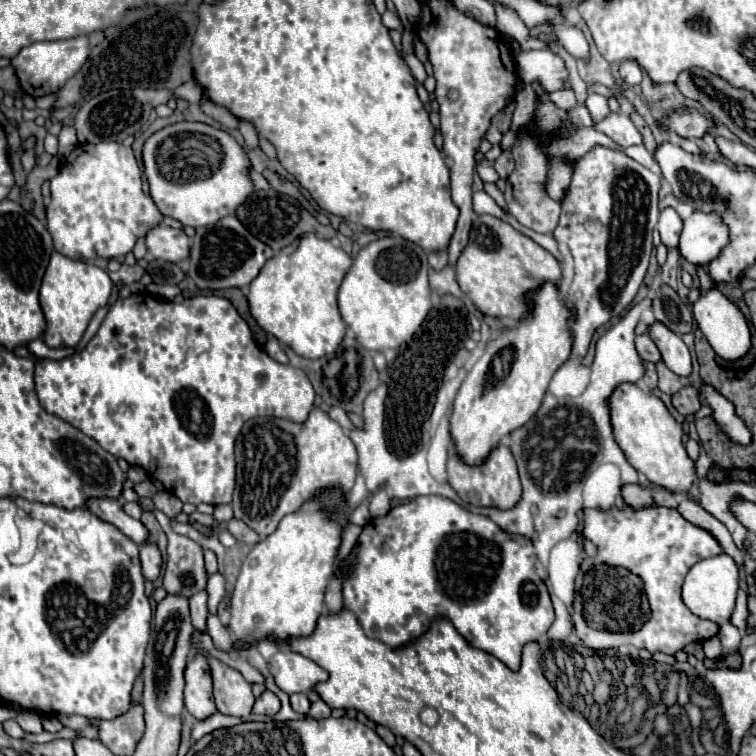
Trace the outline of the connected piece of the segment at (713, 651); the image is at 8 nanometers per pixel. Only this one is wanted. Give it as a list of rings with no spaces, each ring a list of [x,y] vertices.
[[[717,636],[707,638],[703,642],[703,652],[705,652],[707,658],[719,658],[721,656],[721,640]]]

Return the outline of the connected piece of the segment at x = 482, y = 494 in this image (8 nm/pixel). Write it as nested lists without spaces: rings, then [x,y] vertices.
[[[449,442],[449,460],[447,460],[447,482],[457,490],[463,502],[473,506],[497,506],[497,508],[511,508],[511,504],[519,502],[521,484],[517,476],[517,466],[511,450],[503,444],[491,450],[487,460],[477,466],[469,466],[461,460],[455,450],[455,444]]]

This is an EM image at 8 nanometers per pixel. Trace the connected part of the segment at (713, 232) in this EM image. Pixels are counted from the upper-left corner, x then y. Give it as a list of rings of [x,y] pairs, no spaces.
[[[693,212],[683,226],[679,252],[691,264],[709,264],[729,244],[729,226],[717,212]]]

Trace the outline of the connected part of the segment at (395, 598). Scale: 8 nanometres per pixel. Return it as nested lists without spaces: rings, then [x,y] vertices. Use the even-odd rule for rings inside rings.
[[[417,496],[415,500],[409,500],[409,502],[403,502],[399,506],[395,506],[387,516],[383,518],[375,518],[371,520],[359,540],[357,540],[357,546],[355,546],[355,554],[357,554],[357,564],[353,566],[353,574],[351,578],[345,582],[343,586],[343,604],[347,608],[351,608],[357,618],[359,618],[359,624],[363,626],[365,634],[387,644],[389,648],[397,648],[401,644],[407,644],[411,640],[415,640],[415,636],[423,634],[427,630],[427,624],[439,616],[445,616],[449,618],[457,632],[469,640],[471,646],[475,648],[481,648],[489,654],[493,654],[495,658],[499,658],[503,664],[507,664],[511,670],[519,668],[521,664],[521,650],[527,642],[531,640],[539,640],[543,634],[547,634],[549,626],[553,624],[555,620],[555,614],[553,614],[553,604],[551,604],[551,598],[549,598],[549,592],[547,592],[547,586],[545,582],[537,576],[535,572],[535,560],[537,560],[537,554],[535,554],[535,548],[531,544],[529,538],[525,536],[517,536],[517,534],[511,534],[511,532],[505,532],[501,526],[497,526],[491,518],[487,516],[481,516],[481,514],[473,514],[469,510],[465,510],[463,506],[459,506],[457,502],[453,502],[451,498],[445,498],[445,496]]]

